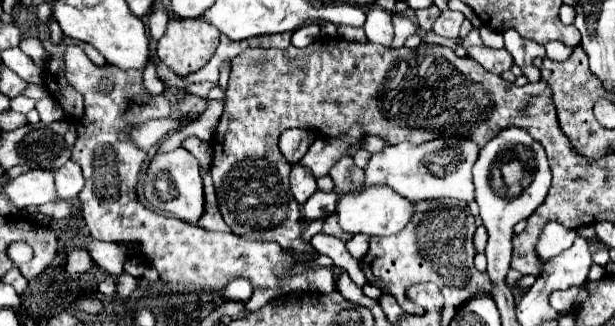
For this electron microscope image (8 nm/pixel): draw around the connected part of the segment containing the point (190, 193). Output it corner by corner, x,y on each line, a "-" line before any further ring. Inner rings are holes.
176,147
174,151
168,153
156,153
156,157
150,161
148,171
146,171
146,179
144,179
144,189
146,189
146,199
154,209
160,209
162,213
174,215
186,223
198,223
200,217
204,215
204,185
202,185
202,177
200,177
200,167
194,159
192,153
188,153
184,147
-
166,171
172,175
172,197
170,199
162,199
158,195
158,191
154,189
154,181
156,181
156,173

